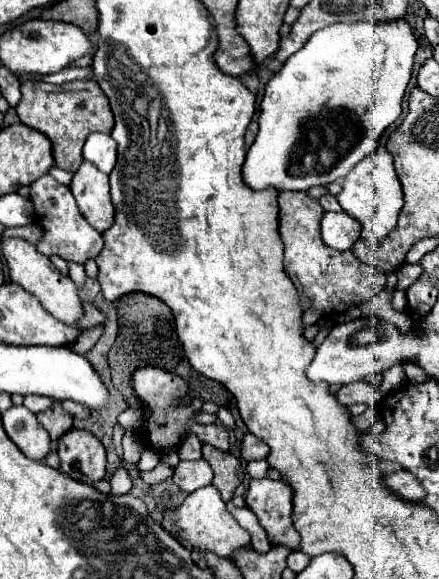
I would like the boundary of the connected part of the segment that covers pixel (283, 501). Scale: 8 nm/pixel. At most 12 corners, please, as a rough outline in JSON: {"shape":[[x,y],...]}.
{"shape":[[252,479],[246,505],[270,545],[300,549],[292,489]]}

